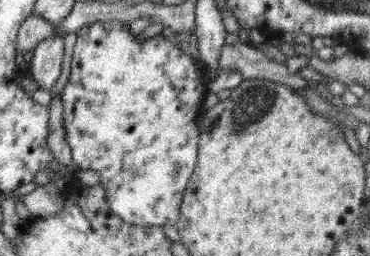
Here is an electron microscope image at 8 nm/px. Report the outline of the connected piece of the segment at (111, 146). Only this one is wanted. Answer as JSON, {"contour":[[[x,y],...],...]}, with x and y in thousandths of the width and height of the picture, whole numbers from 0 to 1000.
{"contour":[[[324,82],[257,86],[208,121],[192,301],[162,363],[170,496],[208,664],[259,664],[308,840],[389,891],[435,891],[484,863],[484,809],[530,648],[541,500],[530,465],[562,324],[549,324],[522,227],[438,129],[386,164]]]}

